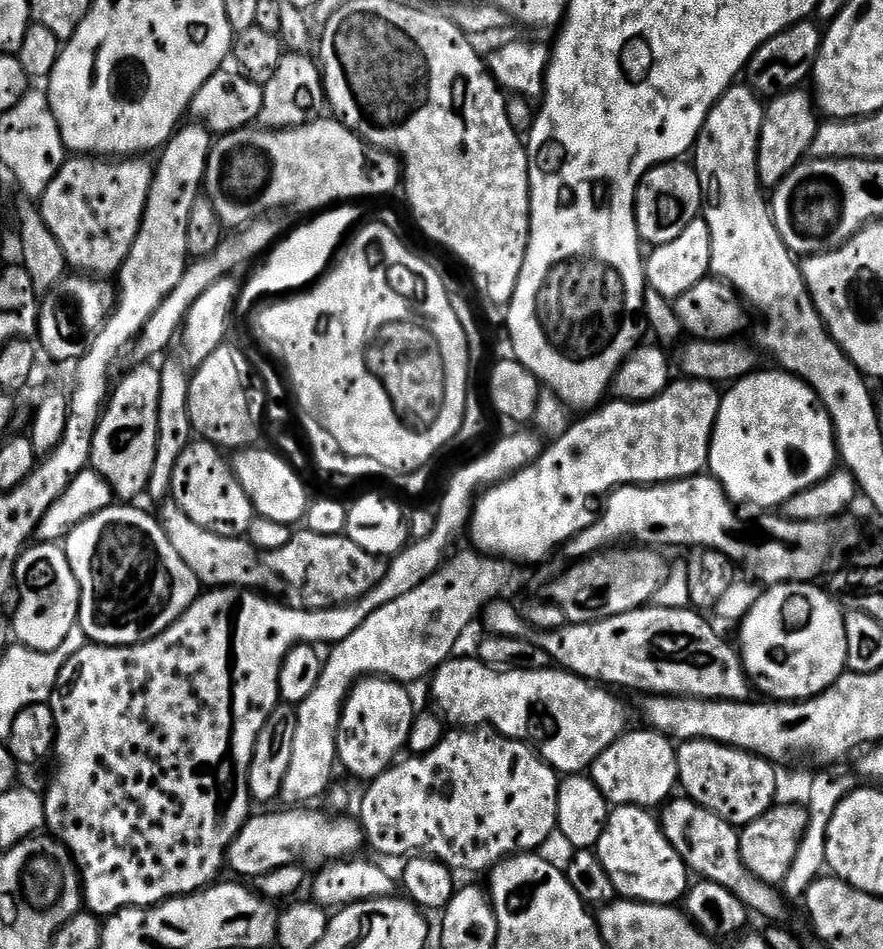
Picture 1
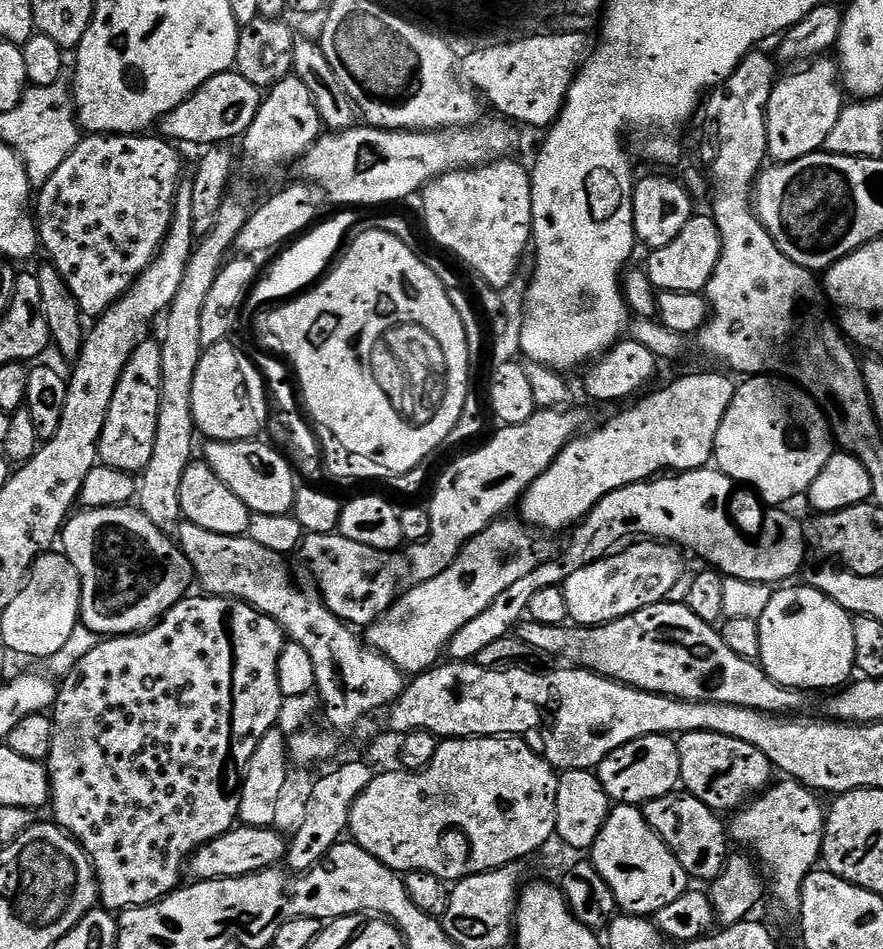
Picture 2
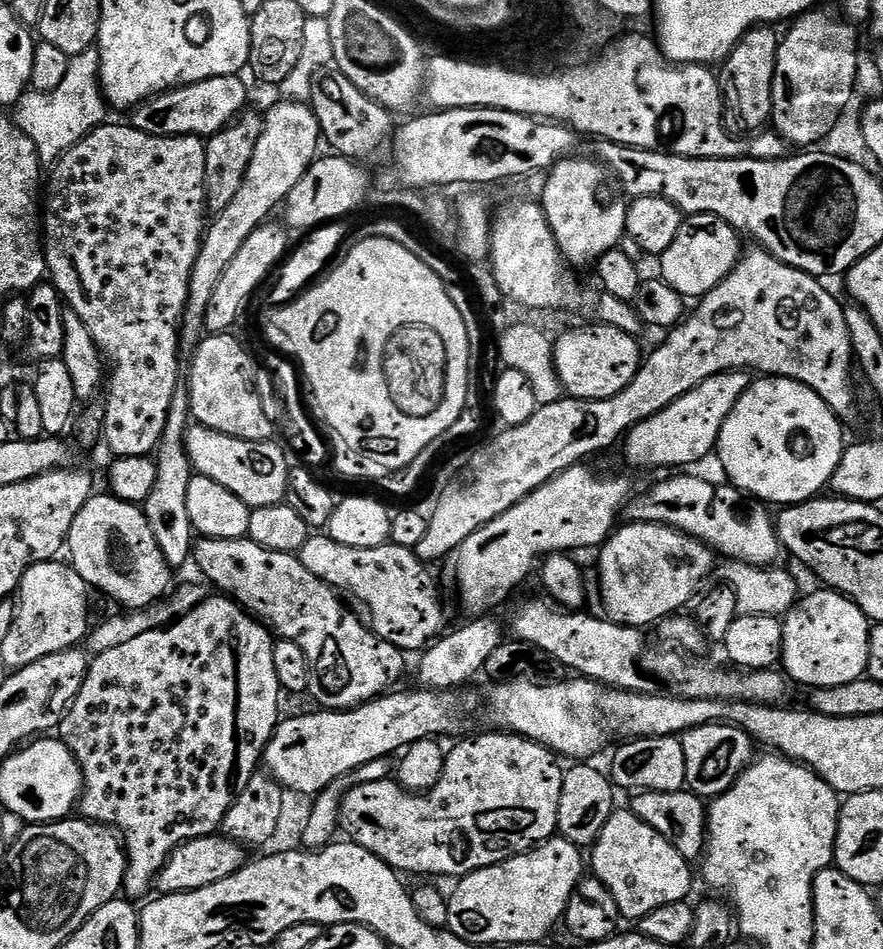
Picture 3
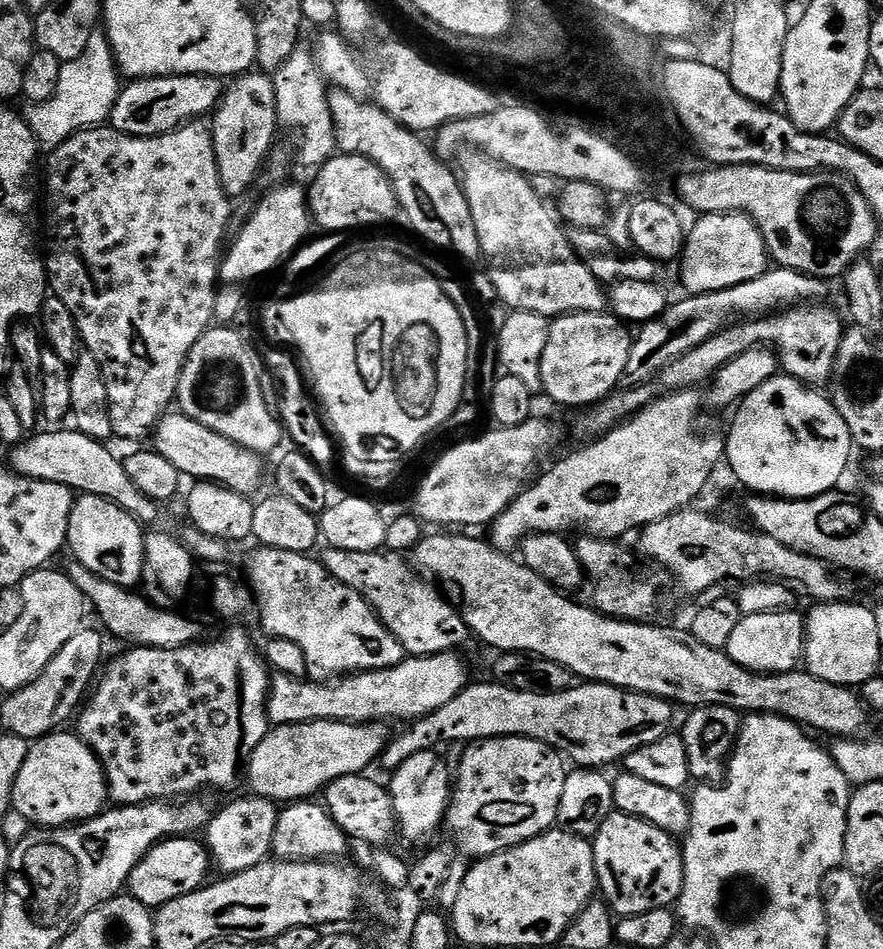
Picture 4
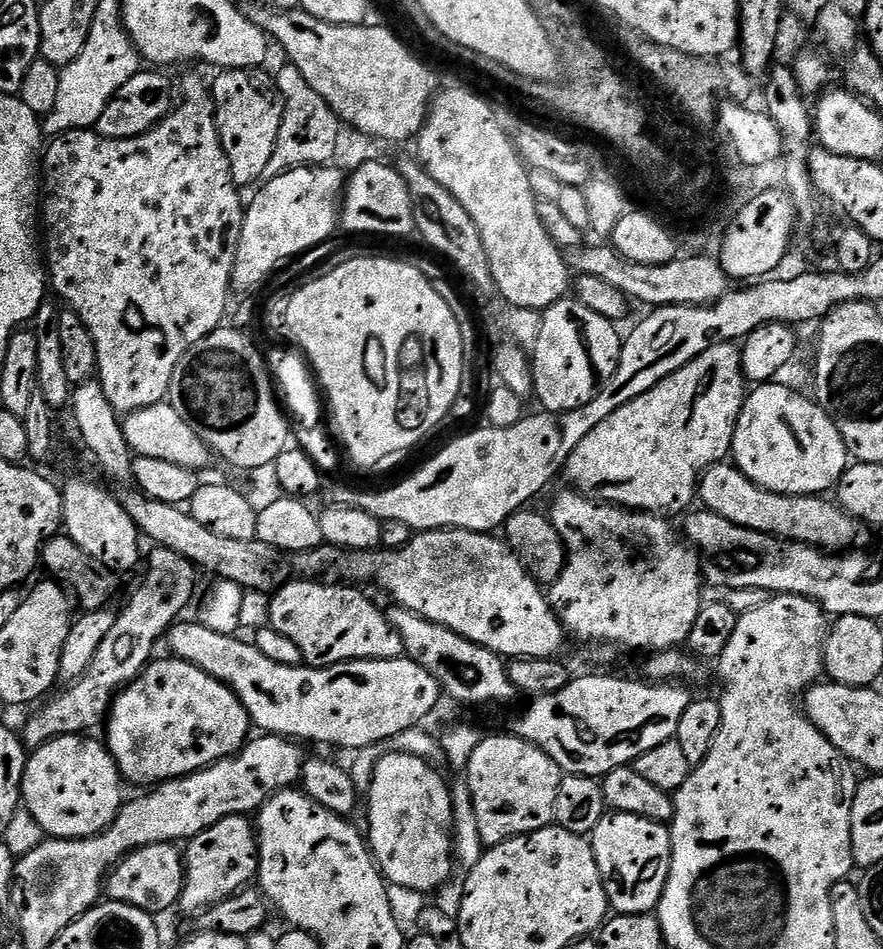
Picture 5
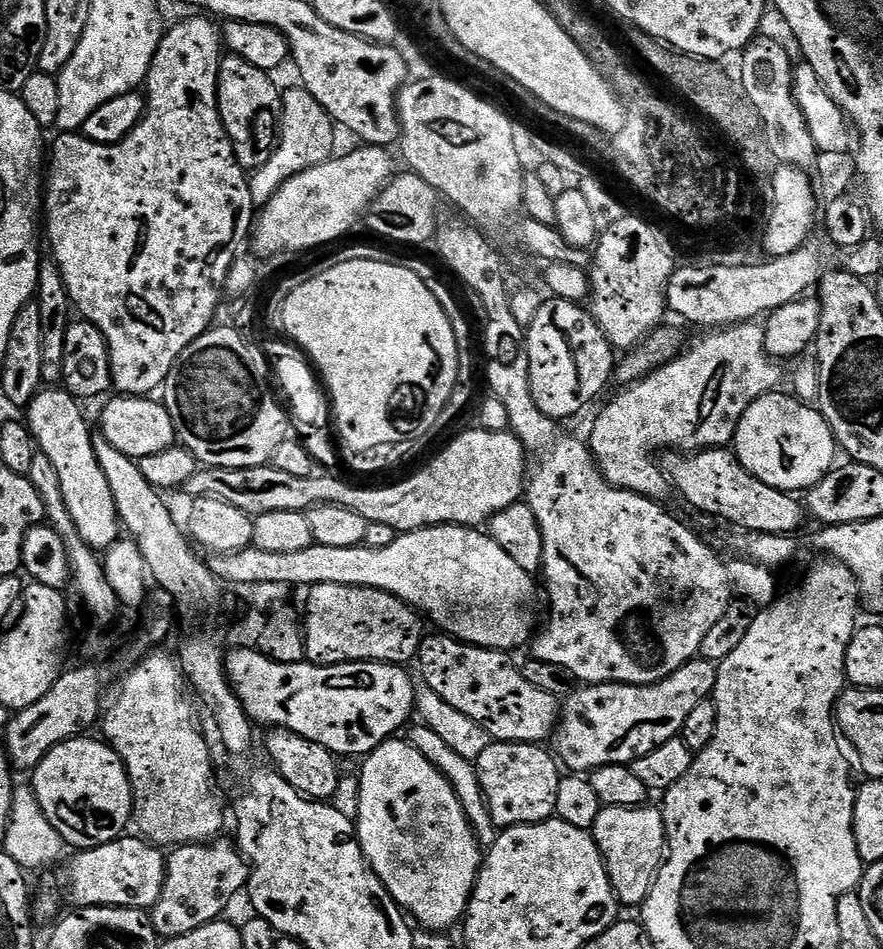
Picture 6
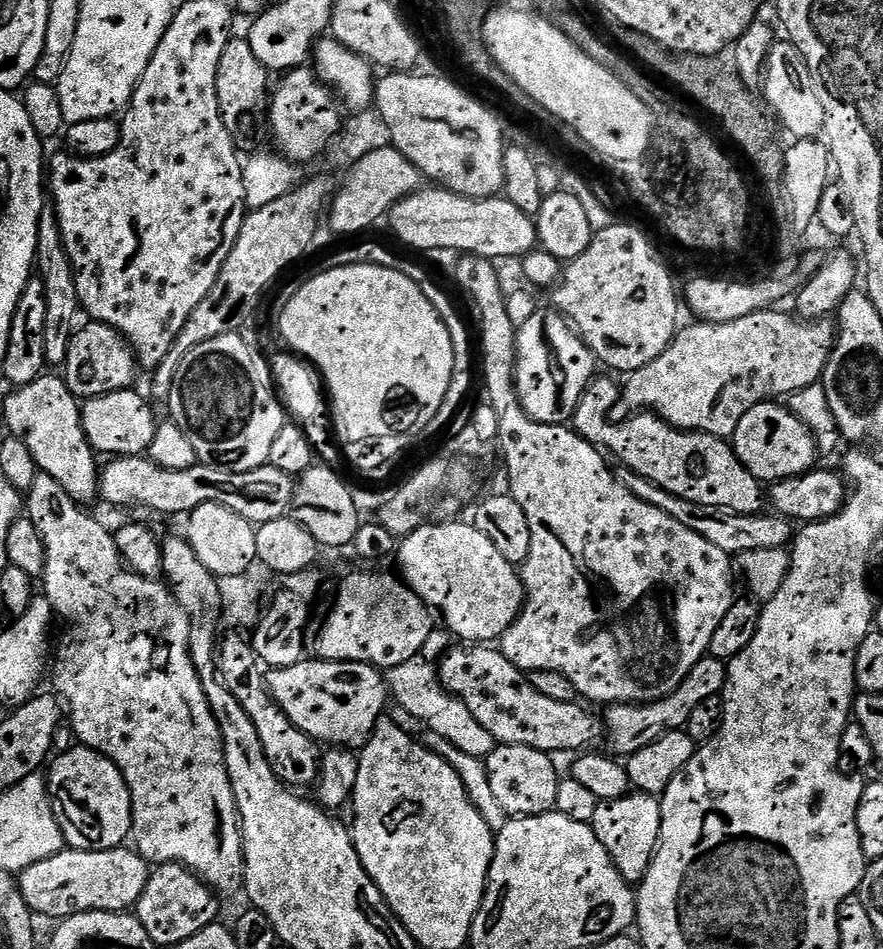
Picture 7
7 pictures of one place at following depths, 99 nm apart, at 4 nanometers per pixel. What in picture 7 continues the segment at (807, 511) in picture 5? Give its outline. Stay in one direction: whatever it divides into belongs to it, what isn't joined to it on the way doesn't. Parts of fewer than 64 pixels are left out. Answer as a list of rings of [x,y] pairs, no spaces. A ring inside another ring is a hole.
[[[593,379],[589,384],[584,397],[578,402],[574,417],[575,431],[585,440],[609,453],[612,451],[623,467],[637,472],[651,484],[678,498],[686,498],[686,502],[724,508],[738,514],[757,514],[763,509],[760,507],[766,504],[766,492],[761,481],[746,470],[736,456],[735,447],[727,439],[705,432],[684,432],[681,428],[671,428],[665,420],[647,410],[632,414],[621,428],[604,424],[604,412],[610,411],[616,400],[618,404],[622,392],[614,381],[600,379]]]

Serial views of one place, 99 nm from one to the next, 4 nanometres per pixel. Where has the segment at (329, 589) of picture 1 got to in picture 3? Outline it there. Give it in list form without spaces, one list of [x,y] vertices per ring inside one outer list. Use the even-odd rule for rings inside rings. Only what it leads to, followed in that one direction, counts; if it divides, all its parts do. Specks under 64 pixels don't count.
[[[312,534],[301,546],[298,555],[302,566],[306,566],[306,570],[310,570],[310,574],[322,578],[322,582],[326,582],[341,593],[349,592],[372,615],[370,627],[376,636],[390,642],[401,652],[411,654],[411,652],[417,651],[416,653],[419,653],[439,640],[445,631],[444,604],[440,601],[436,580],[428,573],[429,565],[421,562],[413,549],[391,542],[373,548],[342,546],[342,542],[338,542],[333,536]]]

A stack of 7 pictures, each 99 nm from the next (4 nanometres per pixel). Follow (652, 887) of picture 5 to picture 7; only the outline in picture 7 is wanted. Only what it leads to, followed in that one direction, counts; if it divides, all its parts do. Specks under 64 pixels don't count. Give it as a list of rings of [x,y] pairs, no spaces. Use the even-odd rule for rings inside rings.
[[[633,791],[617,800],[602,800],[598,810],[594,810],[591,825],[598,842],[606,846],[606,854],[610,854],[618,874],[622,874],[622,878],[628,884],[639,885],[650,866],[652,856],[656,853],[656,844],[660,840],[659,799]]]

